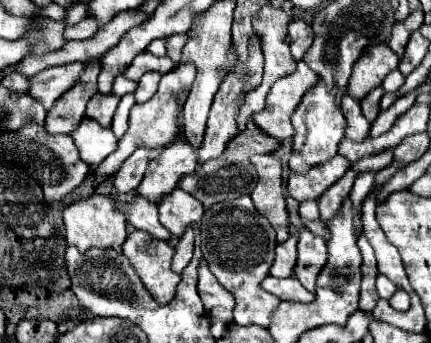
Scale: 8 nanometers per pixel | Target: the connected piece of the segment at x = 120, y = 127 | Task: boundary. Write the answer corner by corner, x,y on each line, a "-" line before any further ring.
125,94
117,106
117,112
113,116
113,124
111,124
111,130
117,138
121,138
125,132
127,132
127,120
129,120
129,110
131,106
135,104
135,98
133,94

